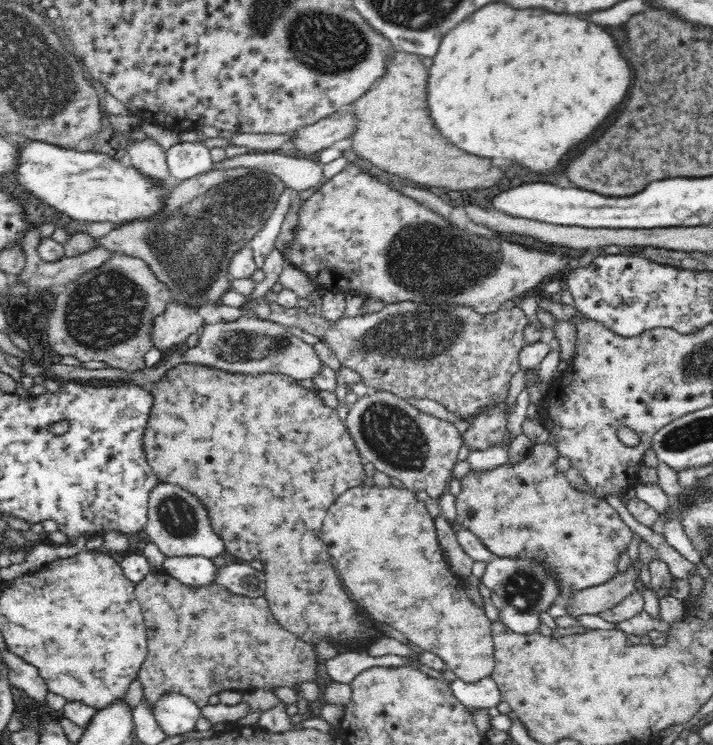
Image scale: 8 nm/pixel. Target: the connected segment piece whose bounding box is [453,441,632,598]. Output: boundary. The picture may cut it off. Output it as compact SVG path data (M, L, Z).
M547 441L532 444L520 461L508 460L490 470L468 470L460 480L460 492L455 497L456 519L453 524L474 533L490 554L539 566L556 584L558 595L569 598L572 593L605 584L618 573L619 556L630 543L632 532L603 498L570 484L566 472L558 468L560 457L562 454L558 448Z

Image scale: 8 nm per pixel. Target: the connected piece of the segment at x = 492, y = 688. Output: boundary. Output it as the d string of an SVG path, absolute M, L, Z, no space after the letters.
M482 676L474 682L466 682L462 679L449 681L452 695L458 699L458 703L471 712L497 706L501 702L501 692L496 681L491 677Z

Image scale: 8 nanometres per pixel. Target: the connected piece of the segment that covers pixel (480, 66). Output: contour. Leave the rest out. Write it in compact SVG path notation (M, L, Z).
M488 4L480 10L476 10L468 20L460 22L456 28L452 28L452 32L446 33L440 40L436 54L432 56L432 65L426 70L424 108L426 108L426 113L430 116L432 124L436 126L436 130L456 148L460 148L468 154L474 154L474 156L482 156L482 158L506 158L506 160L512 160L514 164L518 164L520 168L526 168L528 172L550 176L584 142L592 140L594 134L616 114L616 110L620 108L620 102L624 102L628 96L630 82L632 82L632 70L628 68L626 60L618 54L618 48L616 48L612 36L608 32L604 32L602 28L596 28L596 24L590 24L586 20L580 20L580 18L568 16L568 14L550 14L548 10L516 12L516 10L508 8L506 4Z

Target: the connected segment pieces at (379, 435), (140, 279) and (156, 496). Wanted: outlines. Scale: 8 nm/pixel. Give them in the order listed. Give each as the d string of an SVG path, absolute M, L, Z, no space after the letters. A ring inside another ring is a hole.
M371 390L350 400L344 422L364 464L370 463L376 472L399 480L406 490L426 492L431 499L448 490L457 453L464 444L454 422L423 412L390 391Z
M110 252L98 268L85 272L80 278L55 291L55 305L49 315L47 330L49 345L57 354L75 356L81 362L101 360L112 368L140 370L145 367L144 355L152 348L152 318L166 310L168 296L168 288L154 276L145 260L122 252Z
M161 482L152 489L144 532L164 559L204 557L208 560L224 556L225 542L215 531L210 512L202 499L185 488Z

